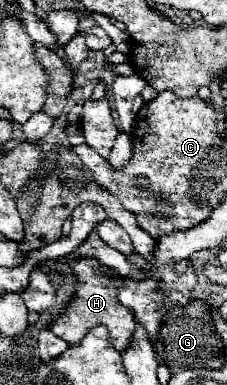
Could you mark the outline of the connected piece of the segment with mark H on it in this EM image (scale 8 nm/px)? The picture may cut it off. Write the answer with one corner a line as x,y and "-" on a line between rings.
81,256
75,260
67,260
67,264
71,266
71,272
77,278
77,288
73,292
71,304
67,304
67,308
49,322
49,330
53,334
57,334
59,338
63,338
65,342
77,344
77,342
81,342
81,338
85,338
87,330
91,330
97,324
105,324
111,334
111,344
121,352
131,342
135,316
133,316
133,310
129,310
117,302
117,292
121,290
119,276
109,272
109,268
97,258

